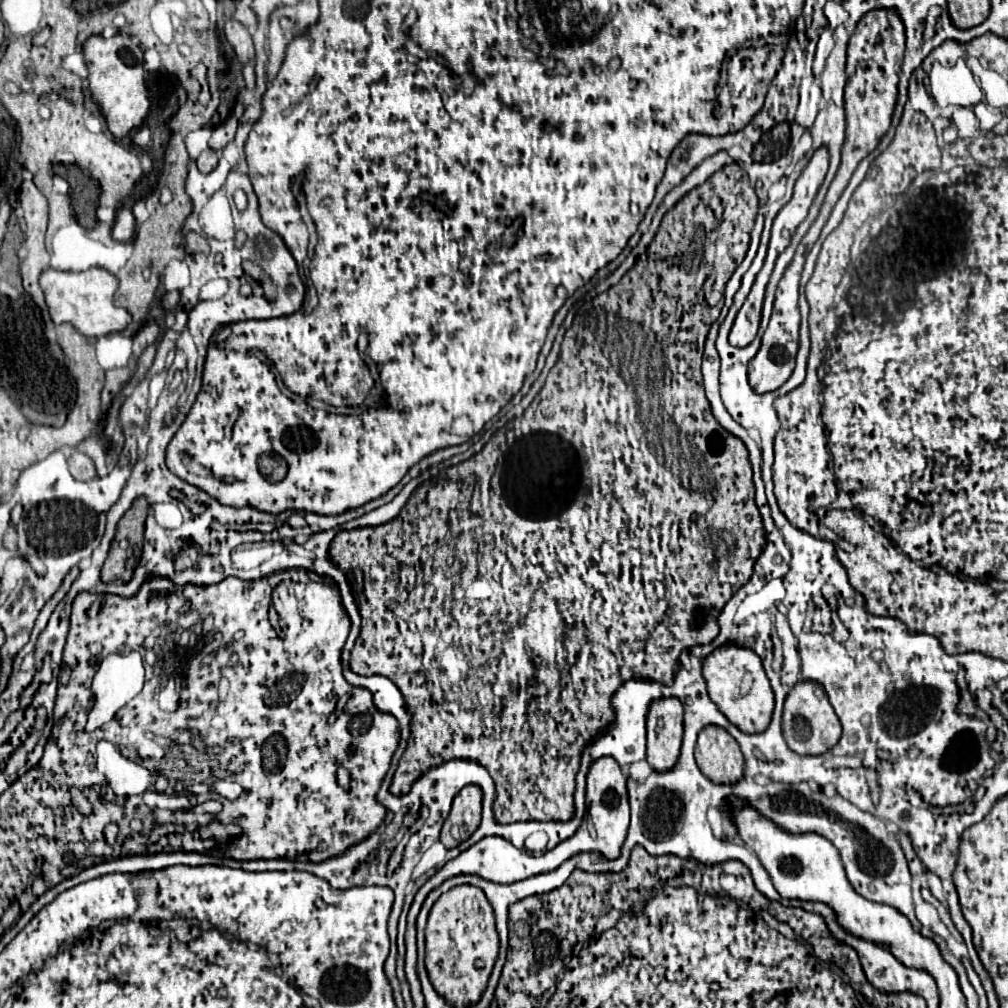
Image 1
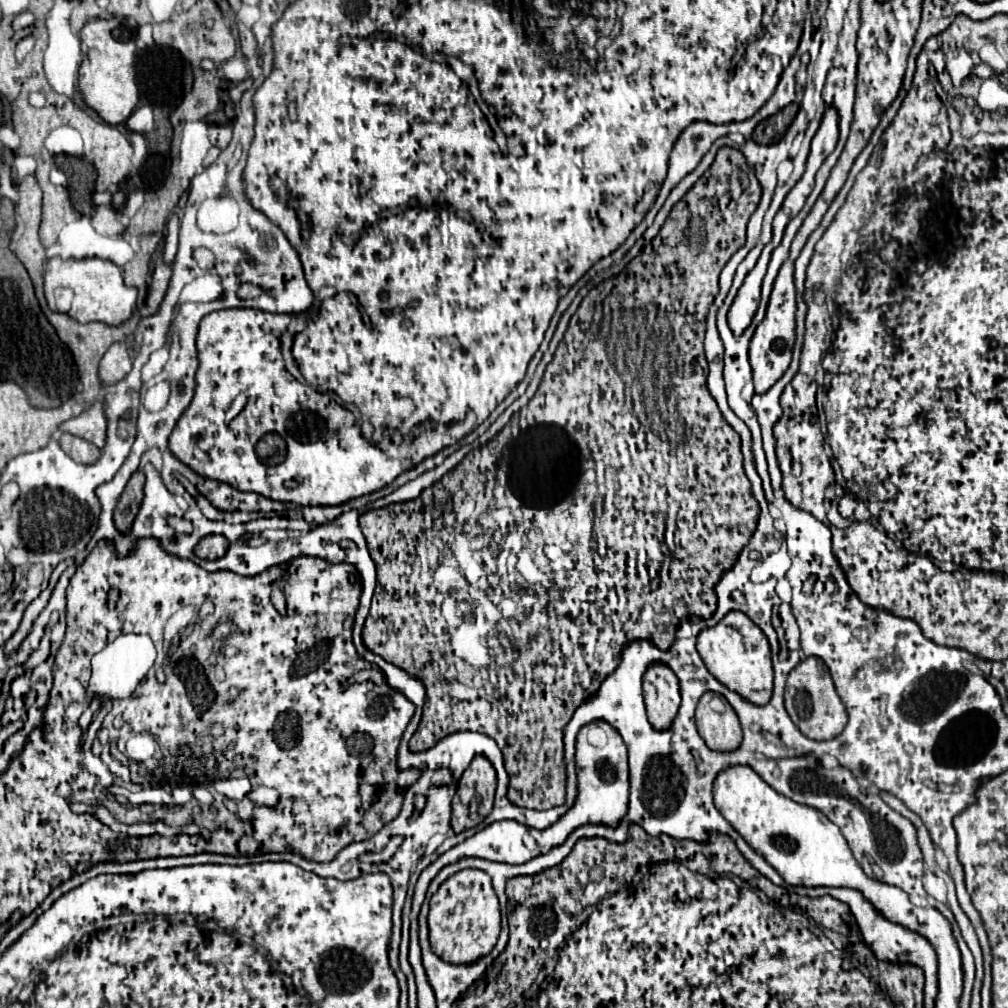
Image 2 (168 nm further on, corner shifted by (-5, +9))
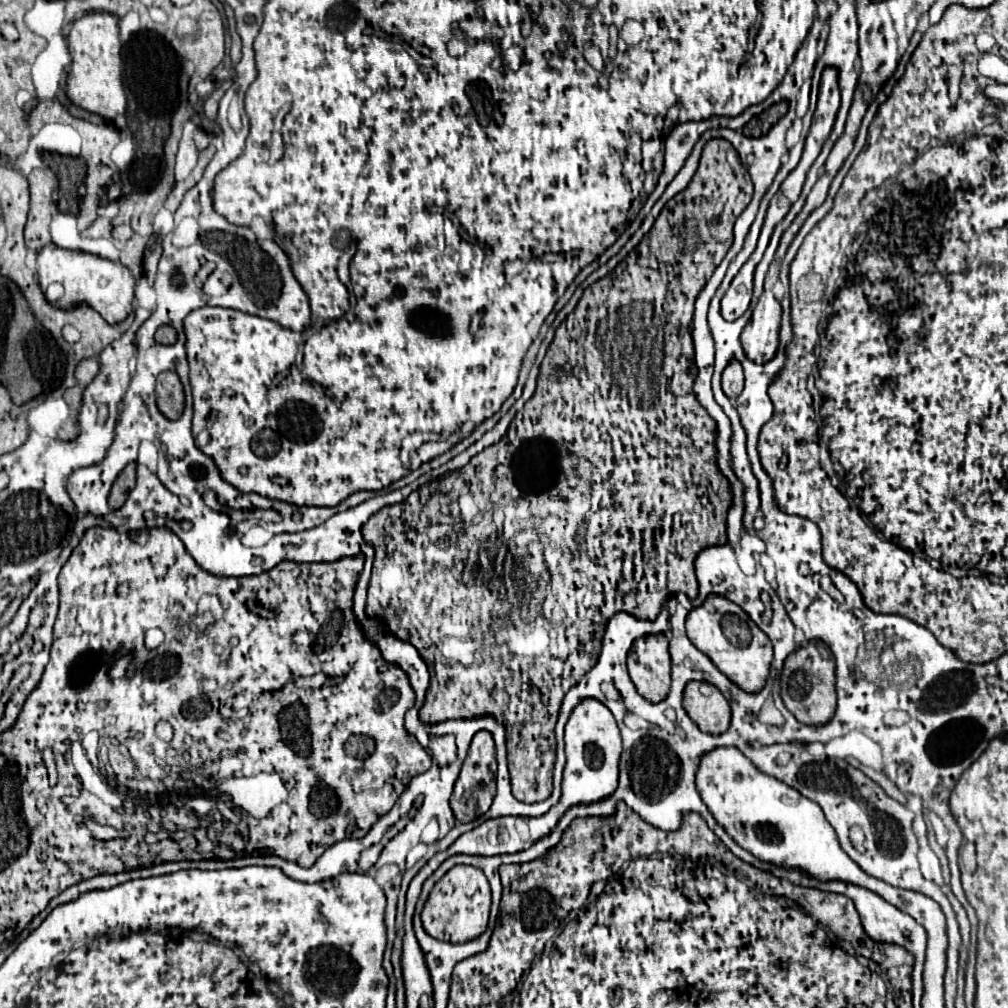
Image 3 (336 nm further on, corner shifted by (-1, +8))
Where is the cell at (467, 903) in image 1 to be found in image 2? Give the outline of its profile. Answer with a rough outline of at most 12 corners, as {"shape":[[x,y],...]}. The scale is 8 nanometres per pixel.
{"shape":[[460,870],[430,900],[432,952],[476,962],[500,934],[490,876]]}

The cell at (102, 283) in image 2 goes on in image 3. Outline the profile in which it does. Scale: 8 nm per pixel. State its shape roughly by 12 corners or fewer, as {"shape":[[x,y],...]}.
{"shape":[[42,247],[45,293],[60,307],[86,303],[108,323],[132,313],[134,277],[120,261]]}

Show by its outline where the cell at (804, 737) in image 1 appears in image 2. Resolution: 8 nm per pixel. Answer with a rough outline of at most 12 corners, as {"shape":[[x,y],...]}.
{"shape":[[814,656],[786,682],[784,706],[812,740],[848,722],[828,670]]}

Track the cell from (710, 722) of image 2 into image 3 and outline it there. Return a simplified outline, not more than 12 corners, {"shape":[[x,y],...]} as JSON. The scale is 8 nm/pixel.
{"shape":[[690,681],[684,709],[704,733],[730,725],[730,705],[710,683]]}

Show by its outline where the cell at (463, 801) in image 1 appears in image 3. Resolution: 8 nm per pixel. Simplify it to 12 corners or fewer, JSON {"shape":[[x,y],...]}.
{"shape":[[490,731],[470,743],[450,805],[460,823],[490,809],[496,747]]}

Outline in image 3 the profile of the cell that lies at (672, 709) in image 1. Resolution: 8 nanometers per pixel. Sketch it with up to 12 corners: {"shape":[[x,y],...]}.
{"shape":[[664,633],[634,641],[628,673],[652,703],[670,691]]}

